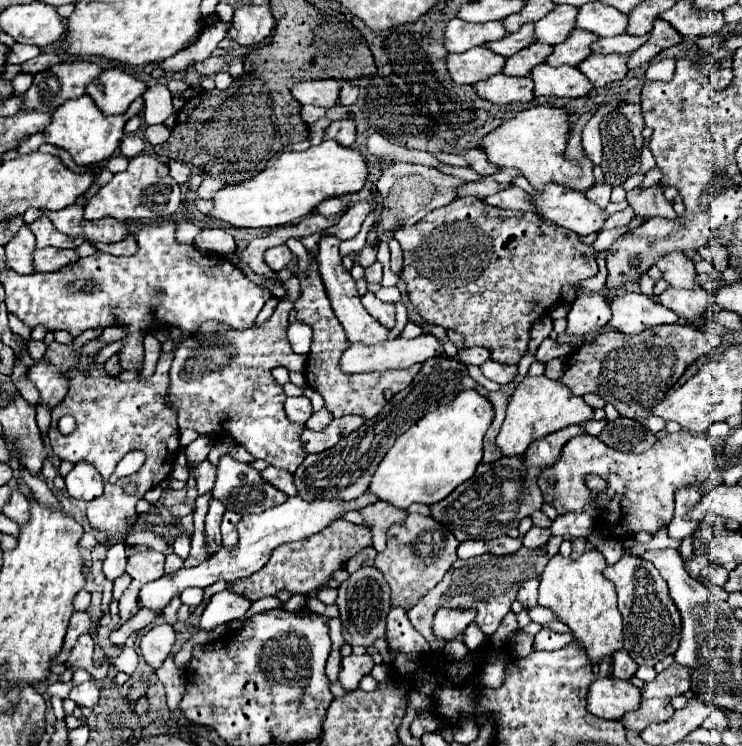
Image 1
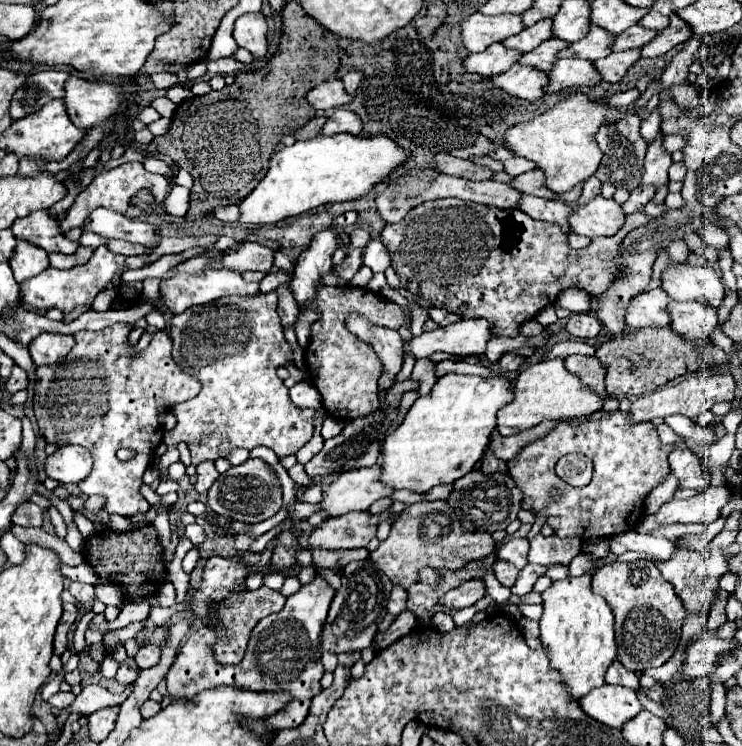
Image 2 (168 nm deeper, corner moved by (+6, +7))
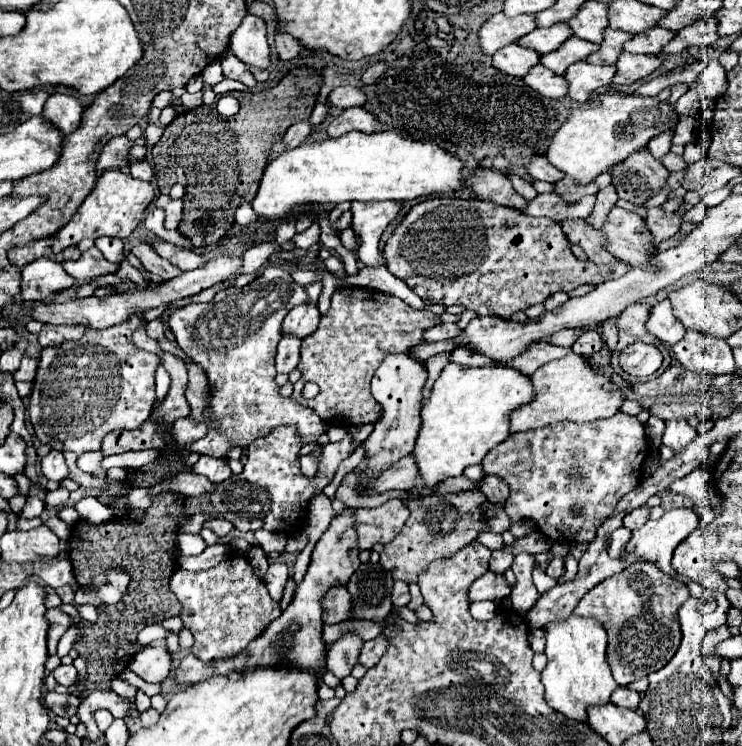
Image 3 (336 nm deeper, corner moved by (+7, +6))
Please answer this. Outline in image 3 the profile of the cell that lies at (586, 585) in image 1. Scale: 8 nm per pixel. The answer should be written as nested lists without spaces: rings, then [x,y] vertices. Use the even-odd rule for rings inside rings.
[[[569,616],[565,624],[549,624],[547,634],[547,668],[541,674],[545,686],[545,702],[563,714],[565,718],[587,722],[589,706],[603,706],[609,702],[613,690],[619,686],[609,670],[605,652],[607,652],[607,632],[595,618]]]

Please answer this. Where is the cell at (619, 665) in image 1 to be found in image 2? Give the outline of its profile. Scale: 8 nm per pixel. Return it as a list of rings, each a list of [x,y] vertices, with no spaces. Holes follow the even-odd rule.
[[[616,659],[616,661],[610,665],[610,669],[606,671],[606,683],[624,685],[624,687],[630,687],[630,689],[638,689],[638,687],[640,687],[638,675],[636,675],[636,673],[630,673],[626,667],[622,667],[618,659]]]

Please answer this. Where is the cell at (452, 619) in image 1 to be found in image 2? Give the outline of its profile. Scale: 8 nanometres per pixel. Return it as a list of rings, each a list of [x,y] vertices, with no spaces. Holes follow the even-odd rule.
[[[466,581],[460,587],[450,589],[442,597],[440,607],[446,607],[446,609],[464,609],[464,607],[474,605],[478,599],[482,599],[484,593],[486,593],[486,587],[484,587],[482,581]]]

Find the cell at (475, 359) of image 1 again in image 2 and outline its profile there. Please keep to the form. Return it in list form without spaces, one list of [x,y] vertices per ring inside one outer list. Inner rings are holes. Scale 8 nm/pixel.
[[[518,335],[518,337],[492,337],[486,345],[484,357],[490,363],[496,363],[502,357],[502,353],[506,353],[506,351],[516,351],[516,349],[520,349],[524,345],[532,345],[532,343],[536,347],[542,347],[544,341],[546,341],[544,335],[536,335],[536,337],[522,337],[522,335]]]

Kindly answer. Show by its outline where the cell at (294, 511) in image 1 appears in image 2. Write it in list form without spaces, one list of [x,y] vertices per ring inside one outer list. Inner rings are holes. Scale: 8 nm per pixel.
[[[380,465],[342,473],[324,487],[324,497],[316,513],[324,513],[328,519],[350,511],[368,511],[374,501],[388,497],[392,491],[394,489],[380,483]]]

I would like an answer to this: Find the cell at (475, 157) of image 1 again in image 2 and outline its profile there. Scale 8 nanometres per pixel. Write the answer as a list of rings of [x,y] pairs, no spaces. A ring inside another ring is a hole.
[[[502,147],[490,151],[488,155],[490,155],[492,159],[496,159],[496,161],[500,161],[500,163],[504,165],[504,171],[506,171],[508,175],[512,175],[512,177],[516,177],[516,175],[520,175],[520,173],[524,173],[524,171],[534,169],[532,161],[526,161],[524,157],[514,157],[508,149],[502,149]]]

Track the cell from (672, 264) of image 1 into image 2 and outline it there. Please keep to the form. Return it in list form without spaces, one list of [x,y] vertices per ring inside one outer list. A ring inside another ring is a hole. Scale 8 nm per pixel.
[[[696,263],[686,265],[668,265],[662,273],[662,289],[676,301],[702,301],[712,305],[714,309],[720,307],[724,297],[724,283],[720,275]]]

